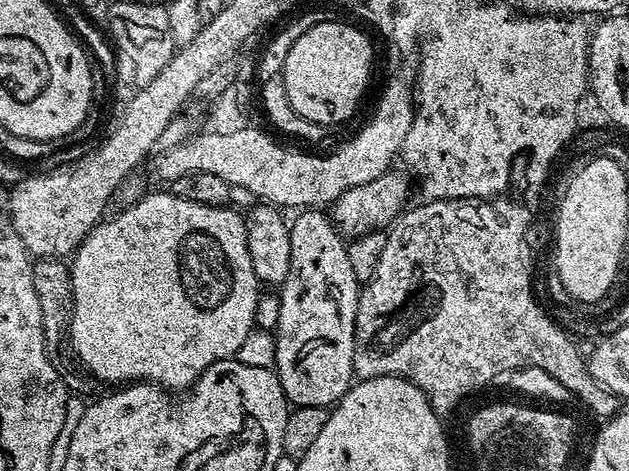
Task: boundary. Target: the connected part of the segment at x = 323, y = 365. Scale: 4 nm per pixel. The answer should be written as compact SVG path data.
M308 207L295 214L290 221L290 271L284 284L279 286L278 323L274 330L276 364L274 372L280 378L282 391L293 406L335 406L352 388L354 374L354 339L356 338L356 312L360 302L361 282L350 267L348 246L331 216L316 207Z

